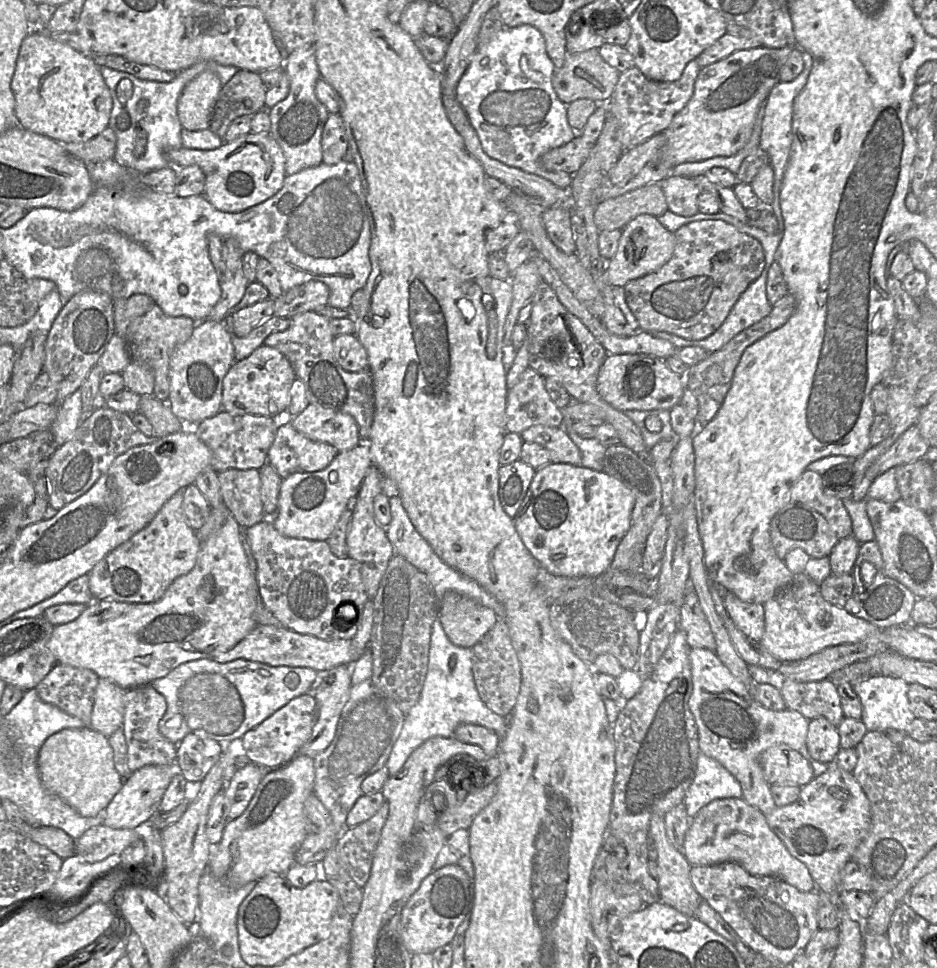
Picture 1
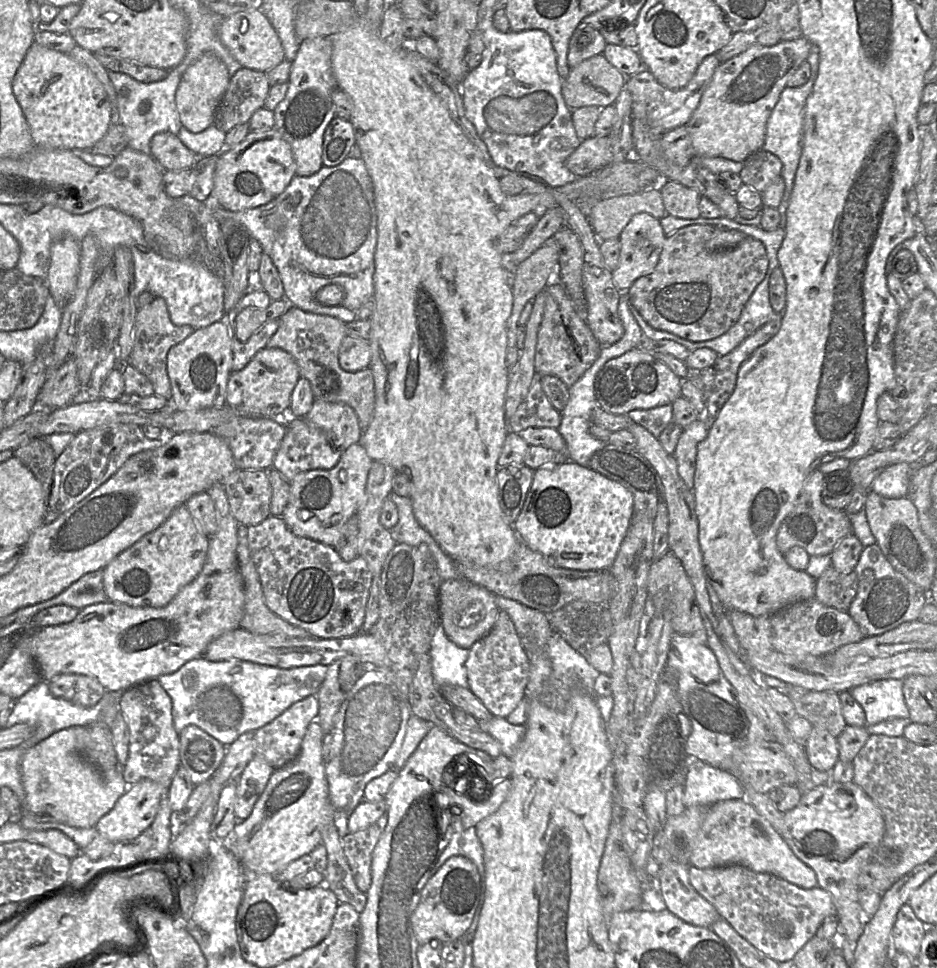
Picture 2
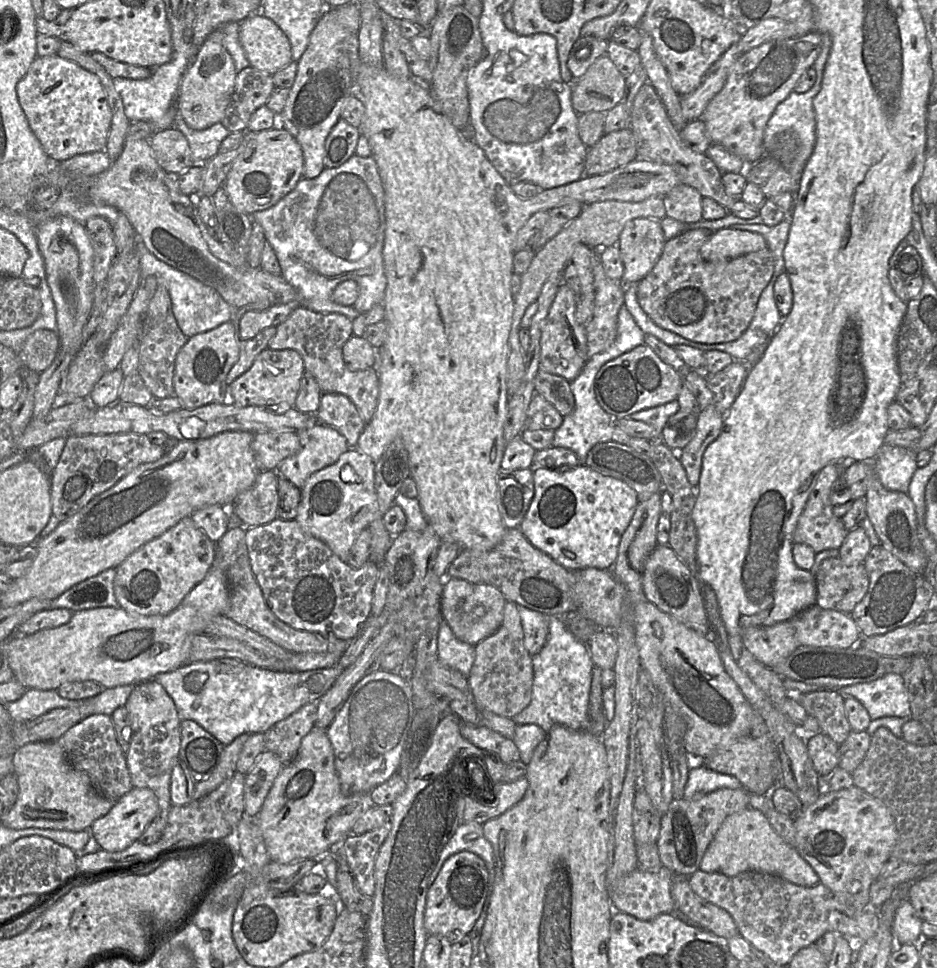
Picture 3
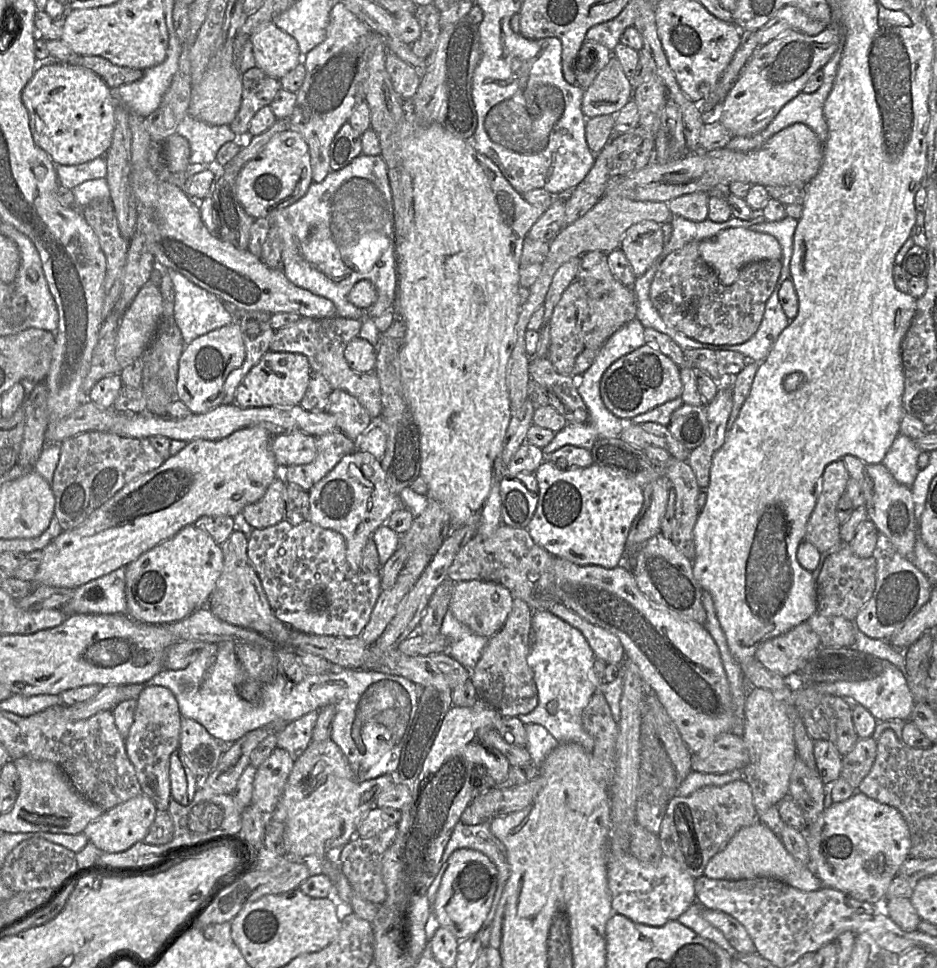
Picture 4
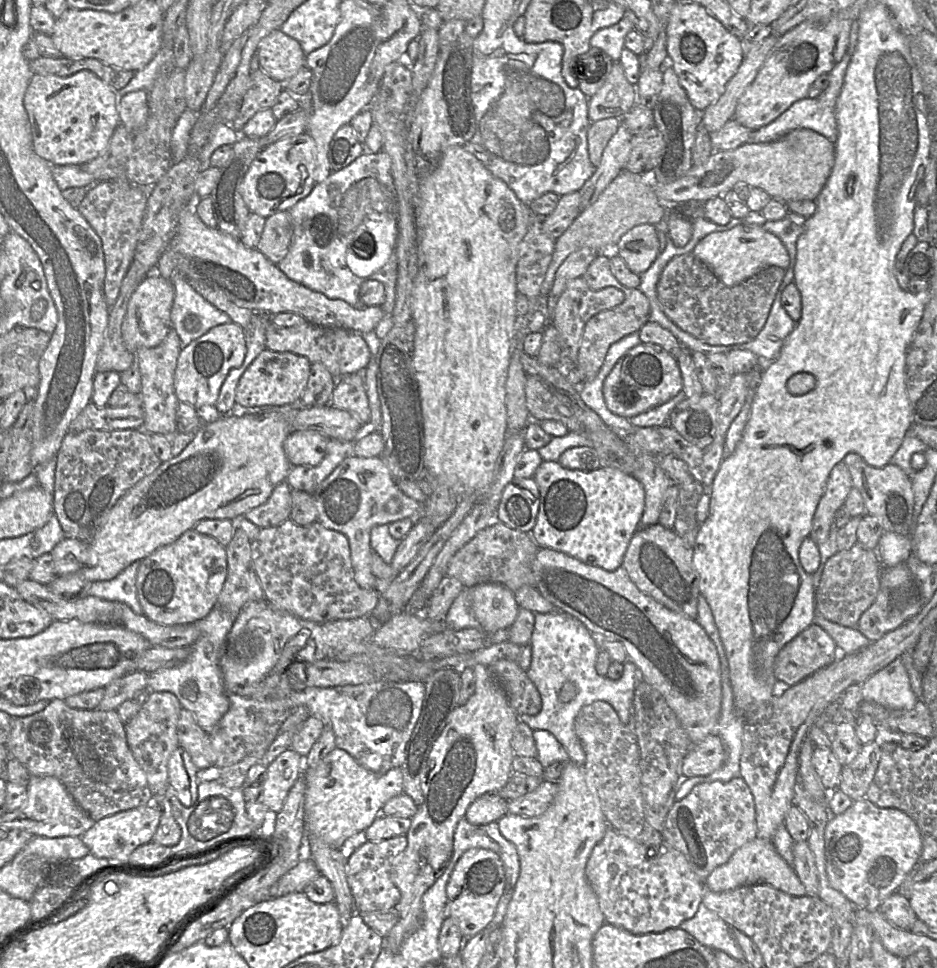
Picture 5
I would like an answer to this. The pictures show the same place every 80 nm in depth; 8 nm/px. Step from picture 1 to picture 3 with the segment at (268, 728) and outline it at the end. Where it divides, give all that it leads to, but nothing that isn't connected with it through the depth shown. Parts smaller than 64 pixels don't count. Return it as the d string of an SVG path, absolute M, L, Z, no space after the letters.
M318 701L306 704L264 733L266 751L274 753L286 766L298 755L303 738L313 729Z

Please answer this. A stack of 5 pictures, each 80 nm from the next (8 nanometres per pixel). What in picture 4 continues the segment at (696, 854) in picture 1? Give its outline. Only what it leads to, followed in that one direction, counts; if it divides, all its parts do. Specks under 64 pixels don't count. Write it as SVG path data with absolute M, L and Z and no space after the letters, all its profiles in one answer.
M759 820L752 825L741 828L725 849L710 859L704 875L710 879L730 881L767 877L806 892L818 890L823 886L821 880L809 866L796 860L788 852L781 838Z

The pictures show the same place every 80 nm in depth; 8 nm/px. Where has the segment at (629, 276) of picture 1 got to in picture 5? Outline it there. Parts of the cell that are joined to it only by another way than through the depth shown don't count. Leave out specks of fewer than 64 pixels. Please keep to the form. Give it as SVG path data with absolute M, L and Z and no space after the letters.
M637 225L621 237L613 252L625 261L632 272L641 275L660 254L657 232L655 225Z

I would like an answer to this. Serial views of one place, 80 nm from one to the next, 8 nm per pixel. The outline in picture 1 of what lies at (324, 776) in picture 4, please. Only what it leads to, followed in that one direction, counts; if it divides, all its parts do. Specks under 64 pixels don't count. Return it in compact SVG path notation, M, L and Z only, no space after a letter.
M298 754L285 766L265 770L244 813L224 828L219 844L210 843L208 870L223 884L238 889L268 875L285 875L309 835L305 801L314 794L314 759Z

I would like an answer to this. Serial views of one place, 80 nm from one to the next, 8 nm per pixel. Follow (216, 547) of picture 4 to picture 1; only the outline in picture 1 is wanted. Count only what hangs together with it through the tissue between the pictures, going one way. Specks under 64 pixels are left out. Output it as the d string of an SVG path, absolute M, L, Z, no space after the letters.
M178 490L147 526L94 566L89 586L95 601L156 602L176 578L193 569L202 542L185 519L183 500L183 490Z

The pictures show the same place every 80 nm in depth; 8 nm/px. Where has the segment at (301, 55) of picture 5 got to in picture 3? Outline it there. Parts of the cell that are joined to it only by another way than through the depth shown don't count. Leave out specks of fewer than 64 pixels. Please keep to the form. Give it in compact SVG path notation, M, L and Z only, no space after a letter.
M261 12L239 23L239 40L250 67L270 76L293 62L289 39Z

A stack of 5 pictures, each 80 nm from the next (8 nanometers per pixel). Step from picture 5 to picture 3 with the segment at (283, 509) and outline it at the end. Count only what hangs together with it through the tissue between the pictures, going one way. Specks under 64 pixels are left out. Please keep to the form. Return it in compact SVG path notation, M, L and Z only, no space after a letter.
M260 471L254 485L241 492L232 504L232 510L250 528L270 523L278 516L277 471Z

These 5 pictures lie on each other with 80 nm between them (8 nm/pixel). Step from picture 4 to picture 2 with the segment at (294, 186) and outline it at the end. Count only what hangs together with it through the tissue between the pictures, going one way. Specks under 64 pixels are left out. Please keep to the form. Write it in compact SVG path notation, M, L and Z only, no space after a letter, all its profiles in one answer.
M275 129L251 131L239 144L225 147L218 159L210 200L231 211L263 206L279 196L296 174L290 144Z

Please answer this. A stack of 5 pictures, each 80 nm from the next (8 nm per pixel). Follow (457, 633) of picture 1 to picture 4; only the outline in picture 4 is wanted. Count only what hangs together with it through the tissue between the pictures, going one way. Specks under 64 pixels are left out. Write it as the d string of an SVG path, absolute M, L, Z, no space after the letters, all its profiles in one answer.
M483 580L461 581L454 585L448 610L472 631L490 638L500 631L506 623L514 599L511 591L500 583Z

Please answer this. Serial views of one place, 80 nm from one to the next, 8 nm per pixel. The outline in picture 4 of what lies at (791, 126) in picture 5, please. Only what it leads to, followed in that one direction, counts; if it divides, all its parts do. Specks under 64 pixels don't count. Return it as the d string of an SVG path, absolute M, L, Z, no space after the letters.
M841 32L841 42L839 48L834 53L832 58L822 67L821 71L823 72L824 81L823 84L813 93L799 93L796 97L791 99L788 103L786 103L779 113L775 116L775 118L767 125L767 127L761 132L753 135L753 136L739 136L733 137L729 142L729 149L733 150L755 150L760 148L765 142L767 142L771 137L773 137L776 133L781 130L787 128L790 125L795 123L802 123L810 127L819 137L821 143L824 145L828 138L828 125L824 117L823 107L824 103L831 92L839 61L842 56L844 45L844 37Z

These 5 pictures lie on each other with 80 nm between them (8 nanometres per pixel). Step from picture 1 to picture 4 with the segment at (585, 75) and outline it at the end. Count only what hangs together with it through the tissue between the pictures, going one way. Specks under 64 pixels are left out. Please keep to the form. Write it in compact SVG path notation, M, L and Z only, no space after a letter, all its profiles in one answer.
M612 56L592 84L584 89L581 108L586 118L613 115L630 100L633 100L631 83L618 59Z

